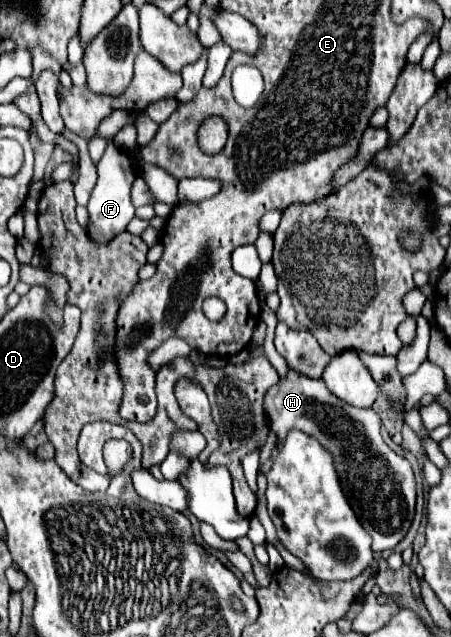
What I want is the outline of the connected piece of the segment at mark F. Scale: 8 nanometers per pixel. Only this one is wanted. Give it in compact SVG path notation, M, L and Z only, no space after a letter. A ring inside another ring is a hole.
M107 141L107 149L97 163L97 173L99 173L99 179L87 205L87 211L89 211L87 237L93 243L103 245L103 243L109 243L117 233L123 233L129 221L135 217L135 207L131 203L131 187L133 187L133 181L139 177L139 169L135 159L131 159L127 153L115 147L113 141Z

